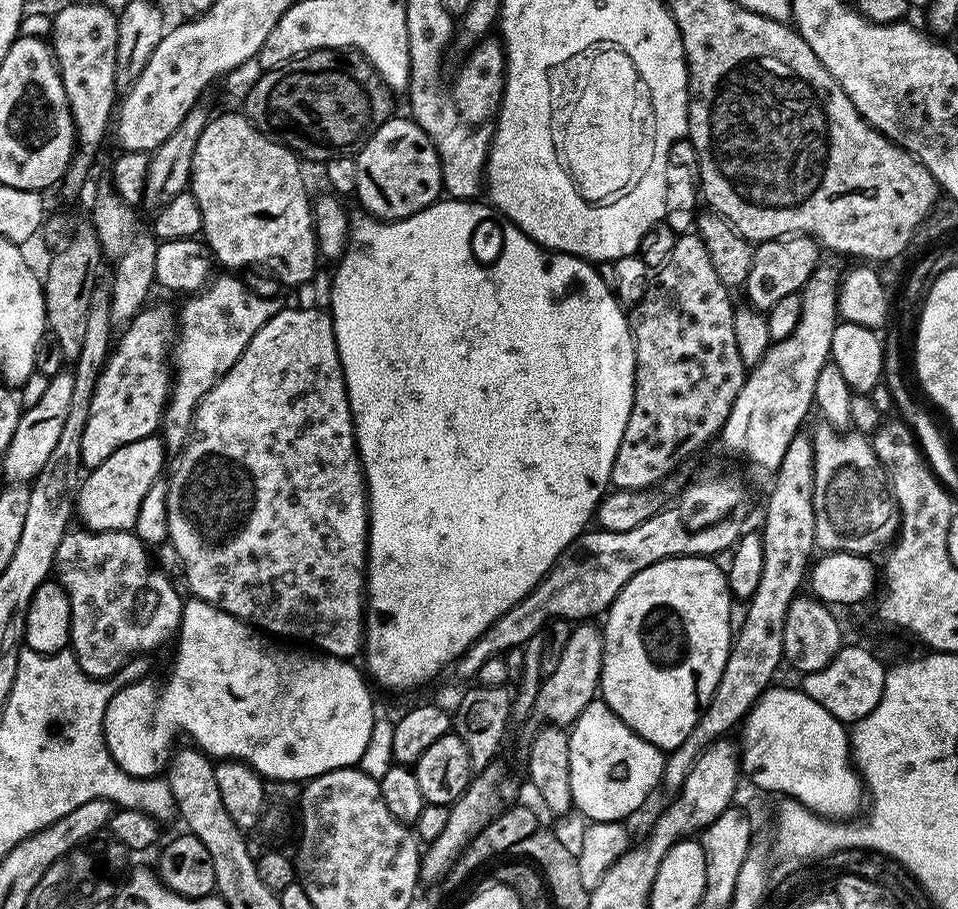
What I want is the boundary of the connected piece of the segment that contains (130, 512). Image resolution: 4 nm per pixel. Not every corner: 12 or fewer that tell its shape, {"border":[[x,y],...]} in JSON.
{"border":[[159,435],[114,450],[76,491],[90,532],[135,529],[161,479]]}

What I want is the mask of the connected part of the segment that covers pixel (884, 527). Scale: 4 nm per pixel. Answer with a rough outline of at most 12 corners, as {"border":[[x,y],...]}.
{"border":[[820,422],[817,549],[871,557],[900,531],[867,435]]}

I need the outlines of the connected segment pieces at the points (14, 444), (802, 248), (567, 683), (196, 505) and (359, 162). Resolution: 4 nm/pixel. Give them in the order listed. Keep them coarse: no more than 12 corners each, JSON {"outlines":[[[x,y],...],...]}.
{"outlines":[[[74,376],[51,377],[24,408],[2,457],[9,485],[46,466],[73,401]],[[803,234],[759,241],[742,289],[767,310],[821,263]],[[575,625],[535,715],[567,729],[597,699],[604,634]],[[281,307],[166,480],[189,593],[355,657],[368,485],[331,315]],[[393,115],[354,159],[355,198],[385,222],[441,199],[434,142]]]}

